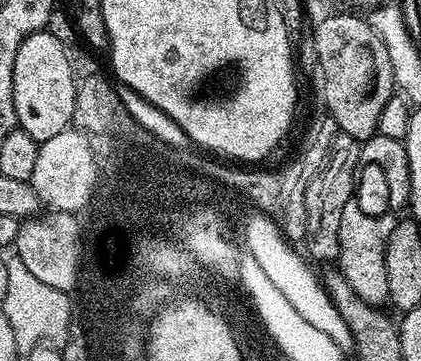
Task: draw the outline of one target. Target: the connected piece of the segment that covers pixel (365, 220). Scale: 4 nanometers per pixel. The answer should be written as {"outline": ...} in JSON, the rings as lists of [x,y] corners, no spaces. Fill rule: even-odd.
{"outline":[[[357,199],[350,200],[340,217],[340,254],[336,261],[337,271],[356,290],[356,294],[369,304],[382,306],[389,301],[388,270],[384,268],[384,254],[388,246],[388,234],[392,234],[396,220],[390,216],[373,216],[358,205]]]}

